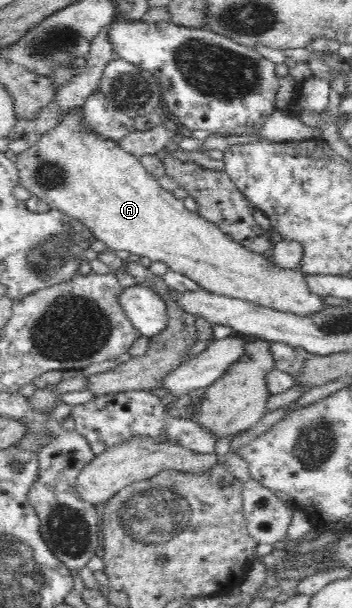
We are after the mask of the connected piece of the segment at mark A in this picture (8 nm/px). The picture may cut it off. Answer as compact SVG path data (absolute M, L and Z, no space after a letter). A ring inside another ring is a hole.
M82 107L70 110L56 128L46 131L30 148L17 154L19 183L31 195L44 200L50 209L56 209L70 218L82 221L92 234L112 251L127 250L146 256L151 262L164 262L168 270L179 272L195 280L200 288L220 296L247 300L280 312L297 316L312 316L327 307L322 296L314 294L299 269L288 270L274 264L268 254L248 250L244 245L224 234L216 224L202 218L198 212L184 207L184 200L164 190L134 155L124 151L117 140L106 139L81 124L85 117Z

